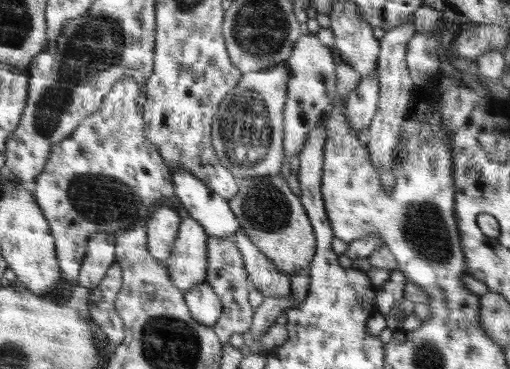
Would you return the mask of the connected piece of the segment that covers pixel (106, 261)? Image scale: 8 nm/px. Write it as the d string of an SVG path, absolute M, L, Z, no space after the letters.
M94 233L88 240L87 252L80 264L78 285L95 288L104 277L108 268L115 263L115 239L117 233Z

